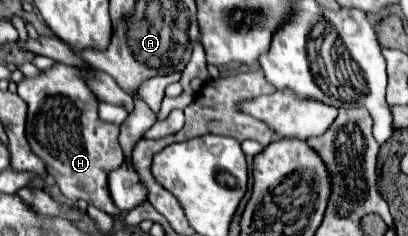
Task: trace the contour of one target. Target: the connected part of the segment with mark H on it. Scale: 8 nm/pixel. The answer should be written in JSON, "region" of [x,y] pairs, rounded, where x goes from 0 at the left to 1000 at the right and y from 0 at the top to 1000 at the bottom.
{"region":[[[137,263],[83,331],[54,331],[44,407],[69,441],[64,576],[78,644],[98,661],[172,847],[211,847],[270,915],[289,915],[294,881],[265,814],[265,729],[304,686],[304,644],[289,610],[289,534],[245,508],[240,415],[196,331],[181,280]]]}

